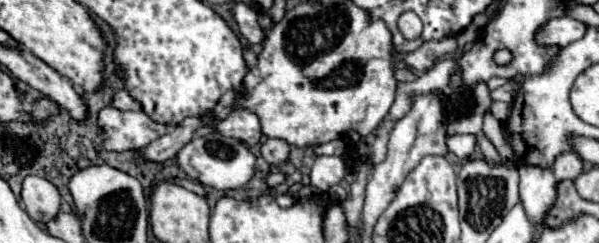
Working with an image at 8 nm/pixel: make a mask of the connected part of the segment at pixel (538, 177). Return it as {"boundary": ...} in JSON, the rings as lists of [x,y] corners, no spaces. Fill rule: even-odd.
{"boundary":[[[522,165],[520,171],[520,199],[526,207],[528,217],[534,221],[534,225],[542,223],[542,215],[550,209],[550,203],[554,203],[554,183],[556,177],[552,169],[548,167],[534,167],[534,165]]]}

